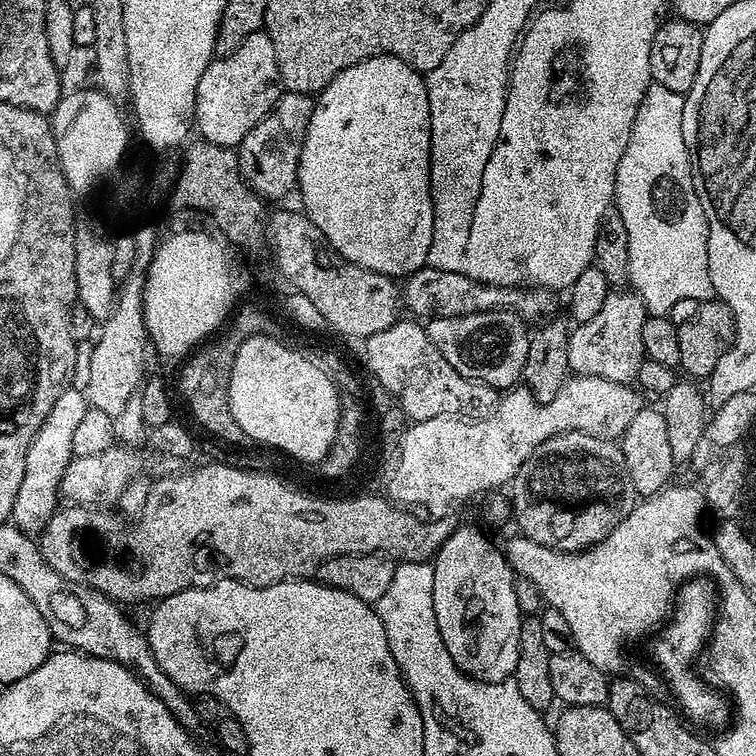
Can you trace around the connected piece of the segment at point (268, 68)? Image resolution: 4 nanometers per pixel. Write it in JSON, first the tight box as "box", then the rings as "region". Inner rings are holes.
{"box":[194,30,282,149],"region":[[[261,30],[250,34],[238,50],[229,56],[216,56],[206,66],[196,91],[194,128],[199,139],[224,148],[235,149],[270,114],[282,95],[278,62],[274,58],[274,42]]]}

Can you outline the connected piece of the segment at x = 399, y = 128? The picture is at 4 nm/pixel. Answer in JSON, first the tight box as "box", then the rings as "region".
{"box":[296,56,434,278],"region":[[[375,56],[366,58],[346,70],[342,70],[315,97],[312,106],[312,117],[302,142],[300,165],[296,175],[298,197],[304,205],[302,211],[305,216],[322,230],[328,244],[342,258],[351,264],[362,266],[366,270],[374,270],[383,276],[393,278],[407,278],[419,268],[428,264],[428,251],[432,245],[434,234],[434,206],[432,205],[432,183],[430,170],[432,169],[432,127],[430,126],[430,102],[428,101],[428,86],[425,77],[416,72],[406,62],[393,56]]]}

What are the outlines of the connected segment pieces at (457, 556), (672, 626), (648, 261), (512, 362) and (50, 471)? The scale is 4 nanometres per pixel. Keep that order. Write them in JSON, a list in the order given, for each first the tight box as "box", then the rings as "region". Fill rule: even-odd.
[{"box":[431,528,522,684],"region":[[[476,528],[451,531],[443,546],[436,551],[431,561],[434,570],[434,618],[438,622],[438,634],[450,650],[450,658],[460,667],[465,676],[481,680],[483,684],[501,684],[509,679],[518,666],[519,632],[522,621],[520,596],[516,593],[517,577],[508,565],[507,555],[500,552]]]},{"box":[652,574,732,732],"region":[[[703,574],[692,576],[677,588],[671,614],[667,622],[655,633],[657,636],[652,642],[652,656],[664,674],[681,717],[695,729],[704,732],[722,729],[725,731],[732,722],[729,697],[702,674],[701,677],[694,666],[696,658],[699,654],[701,657],[712,637],[718,611],[719,589],[715,581]]]},{"box":[614,84,714,316],"region":[[[649,84],[630,130],[630,142],[626,142],[626,150],[616,171],[614,208],[626,226],[630,284],[650,316],[667,316],[674,302],[682,298],[703,302],[714,296],[708,269],[708,223],[692,181],[692,163],[686,150],[686,138],[682,138],[683,109],[684,96],[681,93],[666,90],[666,86],[661,84]]]},{"box":[426,308,530,390],"region":[[[499,308],[461,316],[437,316],[427,321],[426,327],[430,342],[438,346],[438,354],[442,354],[462,378],[486,382],[497,390],[511,389],[521,379],[526,366],[530,328],[518,313]]]},{"box":[10,386,89,534],"region":[[[71,386],[65,387],[50,408],[50,414],[42,422],[30,450],[26,452],[26,474],[22,474],[22,486],[18,486],[18,498],[14,500],[14,510],[10,517],[11,523],[23,532],[39,534],[57,512],[62,500],[60,483],[74,459],[74,434],[89,406],[85,393]]]}]

